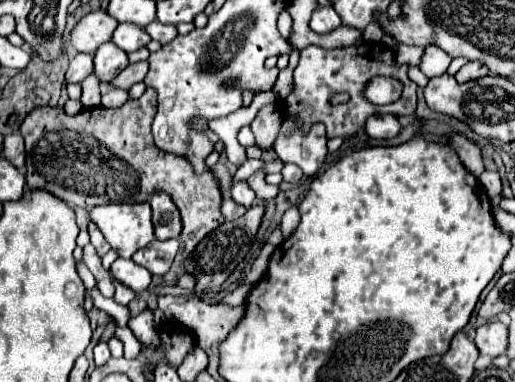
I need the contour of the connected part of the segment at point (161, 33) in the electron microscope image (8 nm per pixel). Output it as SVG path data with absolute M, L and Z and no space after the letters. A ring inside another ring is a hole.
M154 21L154 23L146 25L146 27L144 27L144 31L146 31L146 33L148 33L152 39L160 41L162 45L170 43L170 41L172 41L172 39L178 35L174 25L164 25L164 23L160 23L160 21Z

